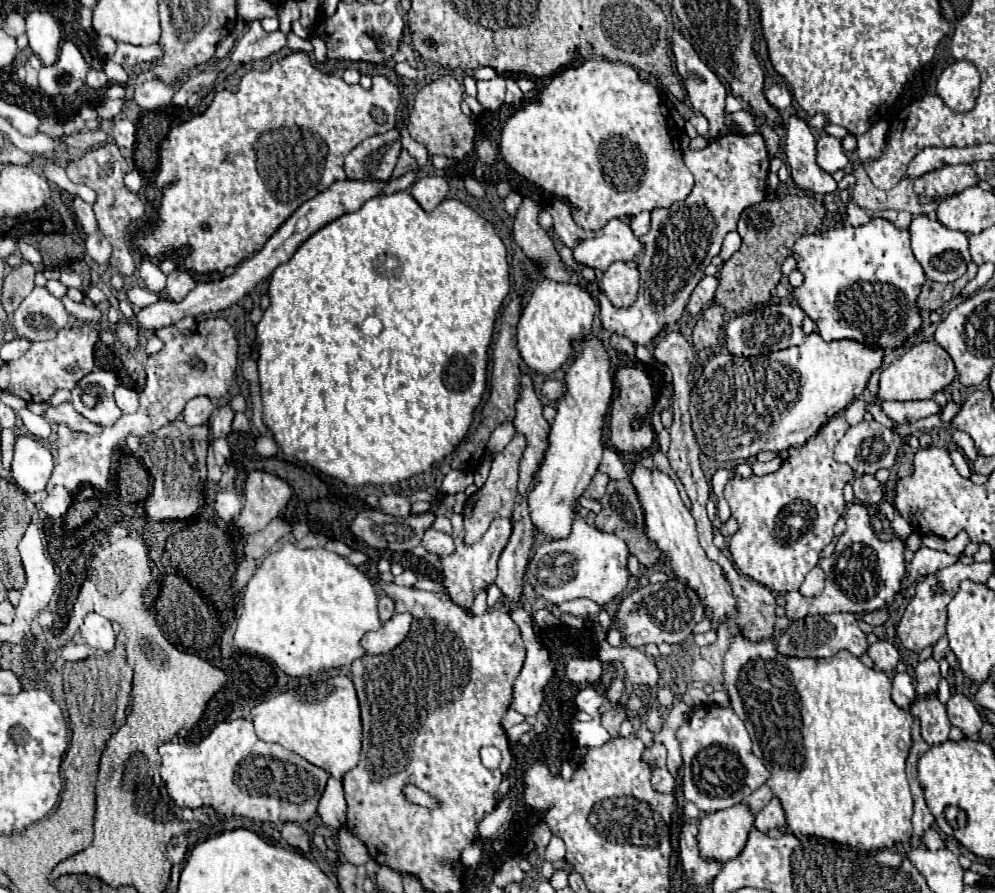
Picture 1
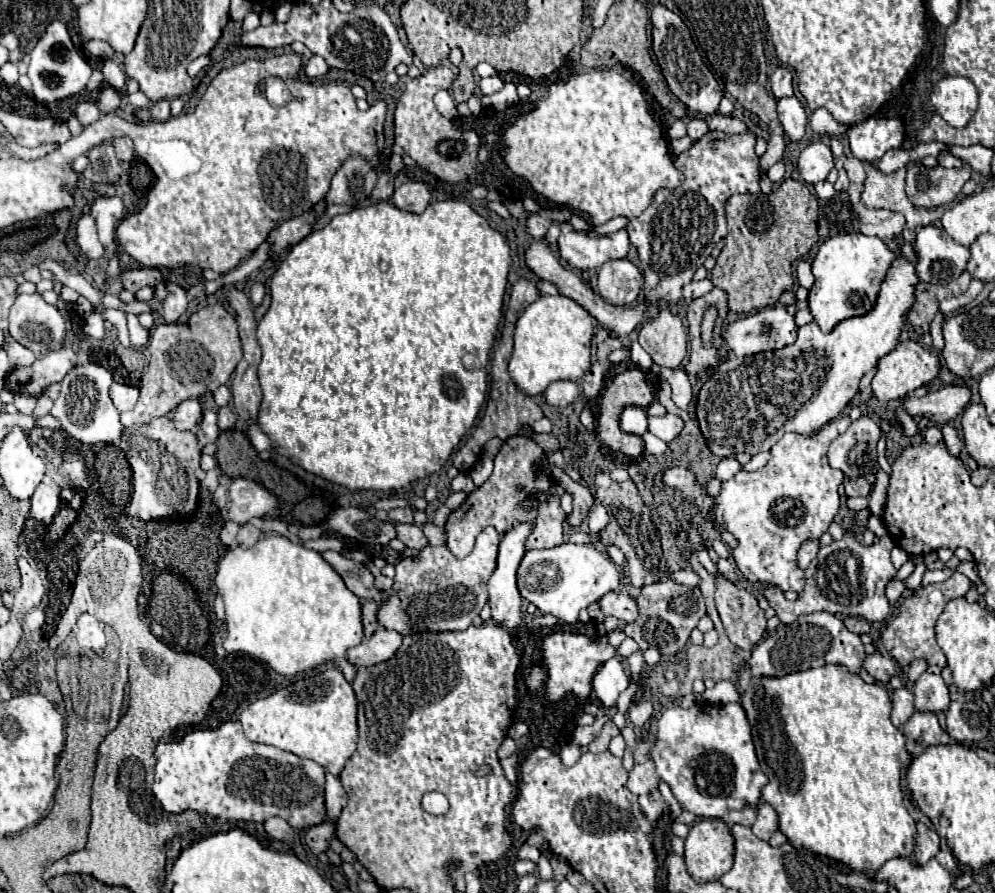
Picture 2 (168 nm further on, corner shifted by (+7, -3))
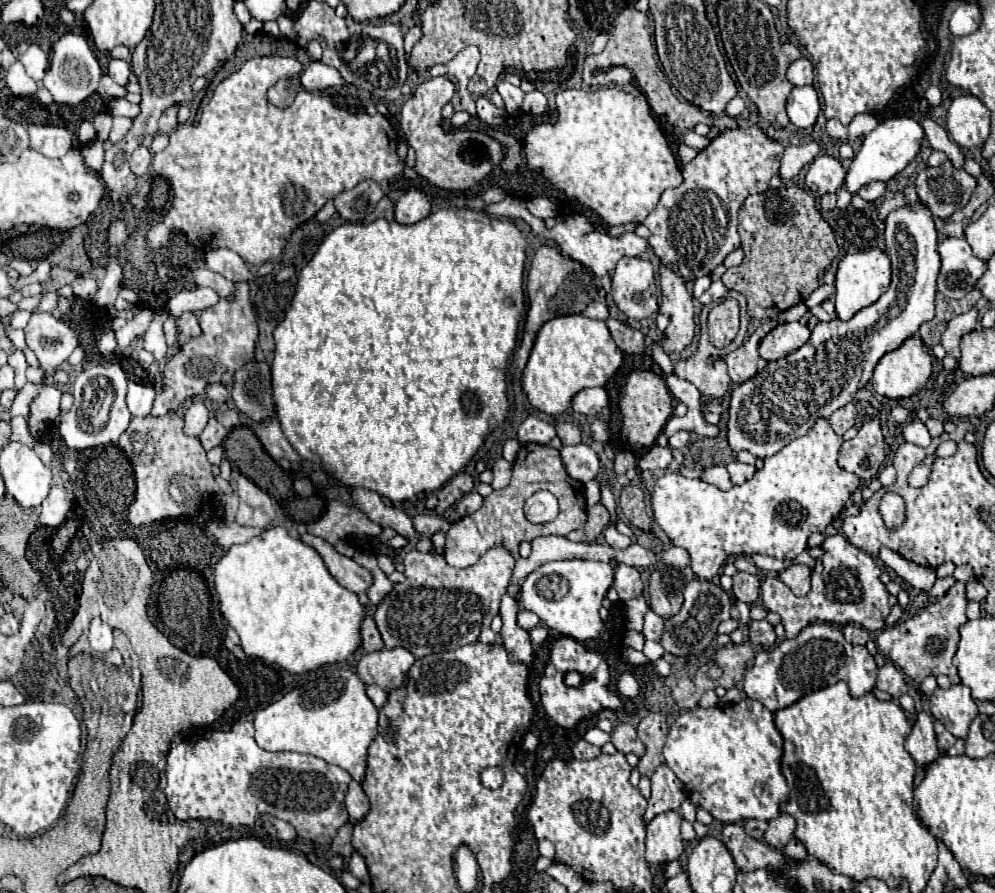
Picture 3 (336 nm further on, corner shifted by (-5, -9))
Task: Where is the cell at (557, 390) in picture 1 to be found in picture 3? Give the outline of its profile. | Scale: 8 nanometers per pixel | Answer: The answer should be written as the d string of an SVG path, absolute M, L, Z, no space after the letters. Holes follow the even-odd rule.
M586 388L586 390L580 390L574 396L574 400L572 400L574 412L588 414L588 416L600 414L606 406L608 406L608 392L604 388Z

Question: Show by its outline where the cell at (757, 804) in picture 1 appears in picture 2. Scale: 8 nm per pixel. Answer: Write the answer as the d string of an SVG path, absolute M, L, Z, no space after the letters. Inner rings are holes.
M746 806L740 810L734 810L728 814L728 824L742 824L742 826L752 826L756 820L756 806Z

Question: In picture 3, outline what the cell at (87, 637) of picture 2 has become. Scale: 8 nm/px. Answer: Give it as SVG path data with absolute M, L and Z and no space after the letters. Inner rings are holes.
M94 618L90 624L88 642L96 652L110 652L112 650L112 628L100 618Z

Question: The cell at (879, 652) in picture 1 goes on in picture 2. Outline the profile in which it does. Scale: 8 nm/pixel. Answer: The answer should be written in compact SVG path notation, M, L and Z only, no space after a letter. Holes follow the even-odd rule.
M880 652L868 654L864 660L864 670L882 684L888 684L892 674L896 672L896 662L890 656L882 656Z

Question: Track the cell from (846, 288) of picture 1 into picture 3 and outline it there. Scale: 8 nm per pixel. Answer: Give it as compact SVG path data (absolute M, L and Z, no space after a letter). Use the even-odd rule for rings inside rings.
M874 248L868 252L846 254L836 270L836 312L840 320L850 320L862 308L874 304L890 286L890 258Z

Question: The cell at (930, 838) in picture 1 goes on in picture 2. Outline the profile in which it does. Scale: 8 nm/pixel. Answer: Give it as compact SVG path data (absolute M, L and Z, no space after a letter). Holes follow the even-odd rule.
M940 850L940 852L936 854L936 860L938 860L946 870L950 870L950 872L954 872L954 874L960 874L958 862L956 862L956 858L952 856L950 850Z

